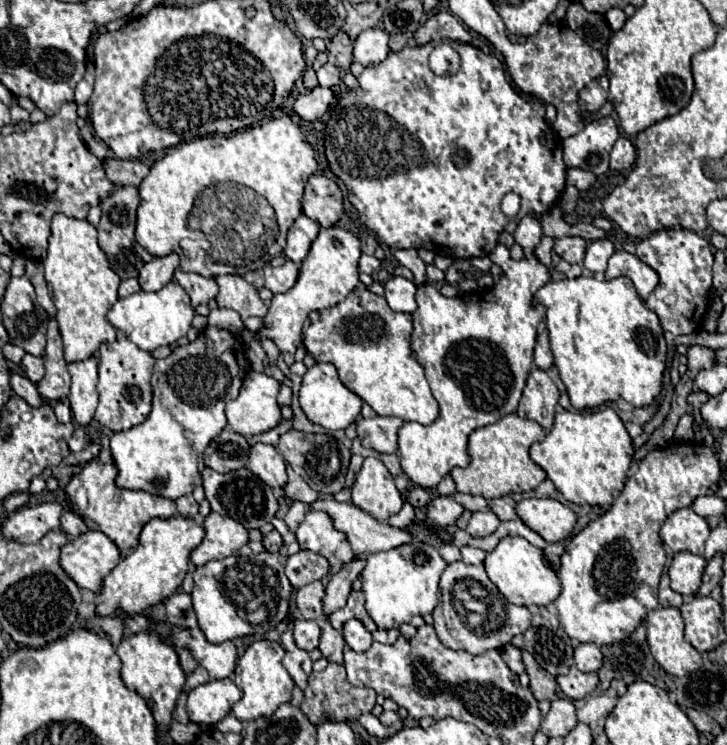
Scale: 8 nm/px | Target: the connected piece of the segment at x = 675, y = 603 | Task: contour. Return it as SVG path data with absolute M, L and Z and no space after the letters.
M664 572L664 574L662 574L662 578L660 578L660 590L658 590L660 606L680 608L680 606L682 606L682 596L680 596L680 594L676 594L668 584L670 584L670 578L668 578L668 574Z

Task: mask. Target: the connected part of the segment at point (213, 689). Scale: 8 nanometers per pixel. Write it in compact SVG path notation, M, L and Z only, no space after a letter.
M210 680L188 694L188 718L196 724L218 724L242 698L242 690L230 680Z

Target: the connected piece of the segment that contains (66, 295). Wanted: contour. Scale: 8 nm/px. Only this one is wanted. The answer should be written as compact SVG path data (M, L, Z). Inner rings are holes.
M64 214L52 218L52 236L44 260L44 276L52 288L52 300L58 308L58 326L64 342L66 362L90 358L102 342L114 342L116 330L106 314L118 300L120 278L110 268L104 250L98 246L96 228L88 220L76 220Z

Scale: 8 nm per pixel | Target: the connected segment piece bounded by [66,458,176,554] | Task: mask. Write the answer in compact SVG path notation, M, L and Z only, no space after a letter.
M94 458L88 464L84 464L84 468L70 480L66 494L74 496L78 488L84 488L88 492L88 508L78 510L78 512L84 518L85 524L90 530L99 530L102 534L106 534L112 542L116 542L116 546L124 554L128 554L130 550L134 550L138 546L138 538L140 538L144 524L152 518L174 516L176 504L164 496L154 496L150 492L134 492L134 490L120 488L120 486L116 486L116 476L118 476L116 464L102 464L98 458Z

